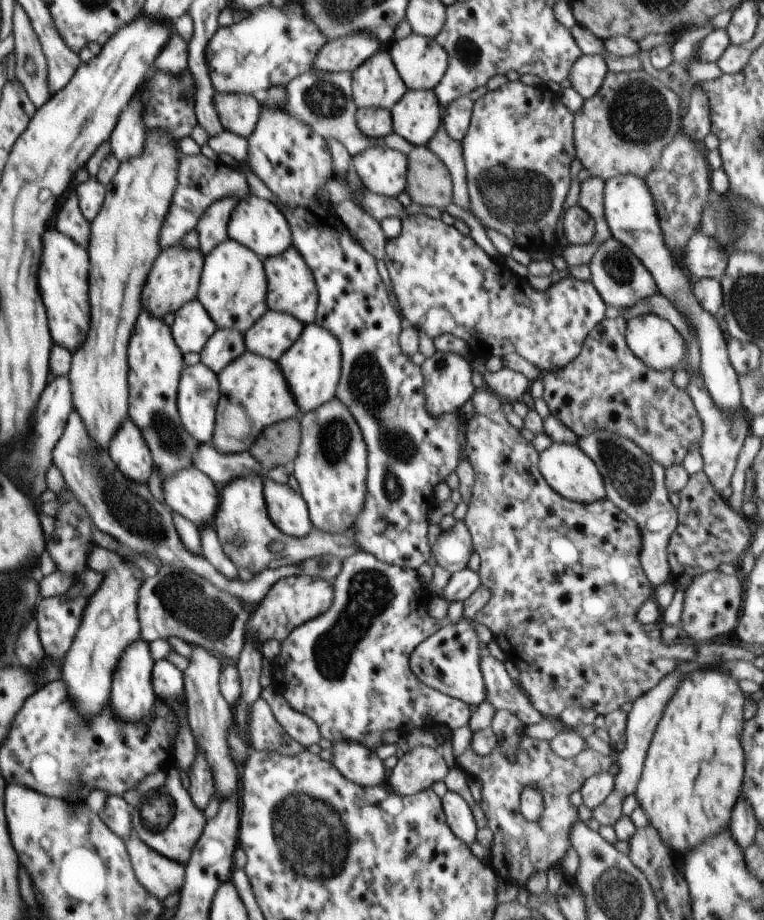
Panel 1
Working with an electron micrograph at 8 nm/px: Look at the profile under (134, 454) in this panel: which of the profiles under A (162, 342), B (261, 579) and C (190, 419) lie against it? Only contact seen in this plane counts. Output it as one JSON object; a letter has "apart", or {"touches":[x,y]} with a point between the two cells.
{"A":{"touches":[143,439]},"B":{"touches":[121,472]},"C":"apart"}

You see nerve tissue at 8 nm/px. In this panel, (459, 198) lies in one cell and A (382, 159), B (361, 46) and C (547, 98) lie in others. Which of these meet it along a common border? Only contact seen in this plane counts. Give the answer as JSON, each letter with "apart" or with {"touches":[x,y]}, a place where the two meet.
{"A":"apart","B":"apart","C":{"touches":[466,174]}}

